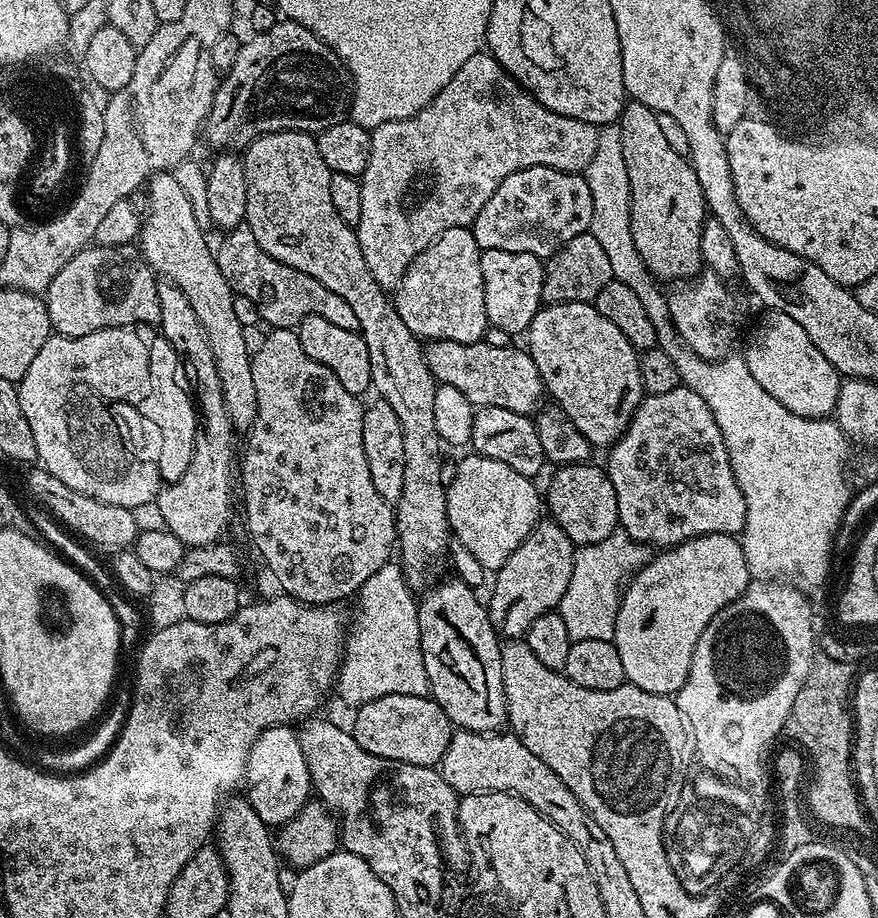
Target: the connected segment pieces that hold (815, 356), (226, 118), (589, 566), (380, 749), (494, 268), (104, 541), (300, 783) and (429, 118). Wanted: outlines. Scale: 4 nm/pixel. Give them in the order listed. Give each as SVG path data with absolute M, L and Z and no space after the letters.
M771 310L763 314L765 316L761 318L760 325L753 330L748 345L742 351L750 374L754 374L758 386L762 386L766 394L778 398L786 410L808 416L811 420L831 417L836 411L840 393L840 373L828 361L826 354L822 354L822 350L810 342L810 334L806 334L806 330L802 330L794 318Z
M291 18L281 19L274 26L270 26L270 30L257 32L251 38L253 40L245 39L241 43L238 50L238 58L234 58L234 66L230 66L230 70L223 73L222 79L217 83L216 93L212 99L212 108L208 112L207 118L204 119L204 127L202 129L203 139L205 141L208 139L210 147L220 148L216 150L243 150L252 141L258 139L259 136L265 136L271 132L311 132L318 134L322 130L326 130L326 126L334 126L338 122L349 119L354 85L349 77L347 68L344 67L344 61L336 55L333 48L323 44L313 32L306 30L306 26L295 24Z
M622 530L610 533L602 542L581 544L576 548L574 570L570 570L570 586L566 586L566 594L560 599L559 613L562 622L566 622L566 631L574 640L610 640L614 641L616 619L620 609L620 597L626 587L626 581L635 576L654 555L651 547L640 544L630 534Z
M390 694L386 698L359 705L355 712L356 717L350 723L353 738L362 750L383 760L431 768L439 765L446 754L446 746L450 746L452 741L454 725L431 695Z
M483 249L482 286L486 294L486 318L489 325L511 334L527 333L534 314L538 314L544 299L542 282L544 281L545 261L534 254L518 254L514 250Z
M36 466L32 469L33 472L28 476L28 488L36 495L35 503L46 508L68 532L75 534L81 541L89 545L97 544L100 548L128 550L135 545L137 531L131 508L98 502L98 498L90 498L78 490L70 490L70 486L58 482L58 478L54 478L54 474L50 474L44 467Z
M292 726L268 728L258 734L258 738L250 746L244 774L247 780L246 789L248 788L247 802L254 814L258 814L258 818L262 818L262 822L269 826L290 823L314 792L310 770L302 754L300 737L297 729Z
M487 50L476 52L474 58L466 61L458 69L458 74L454 74L454 78L450 78L450 82L446 82L446 86L442 86L442 90L438 90L435 98L425 108L418 110L418 114L414 114L410 118L386 122L382 126L371 129L371 133L370 162L366 162L364 175L359 177L362 190L362 218L354 227L358 242L362 246L362 258L366 258L366 266L370 266L370 274L374 274L380 287L385 290L394 290L398 287L410 262L414 262L414 258L418 258L418 254L422 254L422 250L426 250L426 246L434 243L446 230L471 226L474 218L478 218L478 210L482 210L482 206L486 206L486 202L490 202L490 194L494 194L494 190L498 190L498 186L502 186L502 182L507 176L518 170L526 170L530 166L546 166L563 172L583 173L590 158L594 158L594 150L598 150L598 138L600 137L597 125L587 124L578 118L566 118L562 114L554 114L554 110L546 110L546 106L539 104L531 94L521 88L520 83Z

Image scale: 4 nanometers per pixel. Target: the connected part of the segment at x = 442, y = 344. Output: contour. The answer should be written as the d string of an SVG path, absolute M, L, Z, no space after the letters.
M434 340L424 344L424 357L436 381L441 385L454 386L476 408L505 408L514 410L514 414L532 416L541 407L540 399L545 399L544 383L538 374L538 366L534 366L534 358L523 347L503 348L502 346L490 346L485 342L463 344L462 342Z

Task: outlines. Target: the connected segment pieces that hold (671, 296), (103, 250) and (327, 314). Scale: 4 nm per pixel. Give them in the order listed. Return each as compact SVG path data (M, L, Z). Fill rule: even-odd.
M704 270L695 278L677 283L673 287L676 289L672 293L669 291L666 296L668 313L672 319L672 325L676 328L677 336L688 345L690 351L709 362L719 362L729 355L733 351L732 343L740 332L740 304L727 286L729 285L724 278L716 276L709 270Z
M135 243L123 244L122 246L102 246L101 244L96 244L95 246L84 248L78 254L74 254L74 258L70 258L70 262L66 262L66 266L62 266L62 270L58 270L58 274L54 274L54 278L48 287L46 303L48 313L50 314L50 322L52 323L52 331L61 336L83 336L88 338L91 337L92 333L98 330L106 330L107 328L132 328L133 326L140 326L136 324L159 325L160 307L158 306L157 283L158 277L156 273L153 272L152 267L144 261L144 256L140 253L139 247L137 247Z
M247 226L225 231L224 241L215 245L214 251L218 270L222 270L222 278L231 286L233 293L250 298L254 306L258 306L261 321L272 328L295 329L302 318L317 316L334 322L334 326L342 326L345 330L359 332L358 318L354 310L350 310L346 298L338 298L334 290L326 290L318 278L310 278L310 274L302 274L294 266L286 266L278 262L278 258L270 258L262 246L254 238Z

